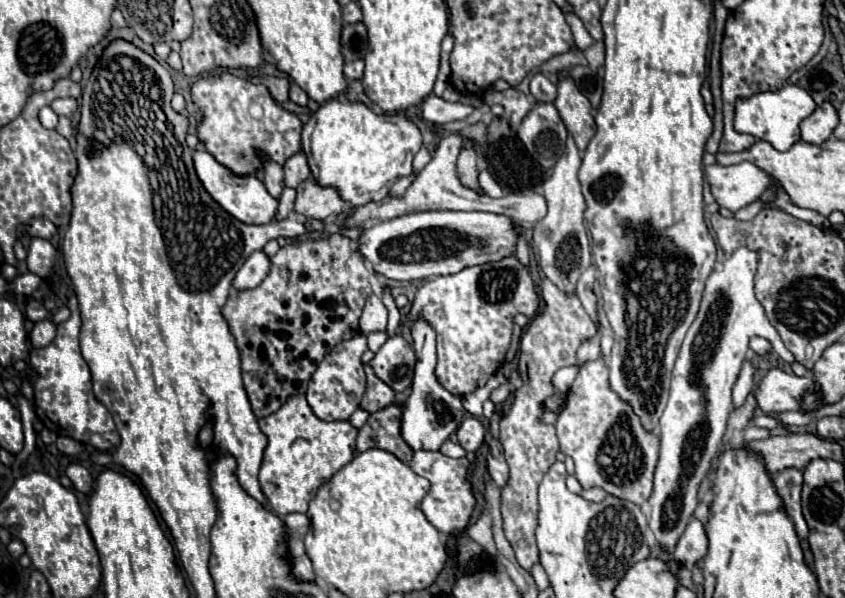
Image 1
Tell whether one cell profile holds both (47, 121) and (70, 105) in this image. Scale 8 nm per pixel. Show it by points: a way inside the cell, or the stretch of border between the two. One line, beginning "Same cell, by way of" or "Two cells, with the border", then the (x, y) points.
Two cells, with the border (50, 105), (50, 108), (52, 108), (52, 110), (54, 110), (54, 112), (56, 112), (56, 114), (58, 114), (59, 117)

